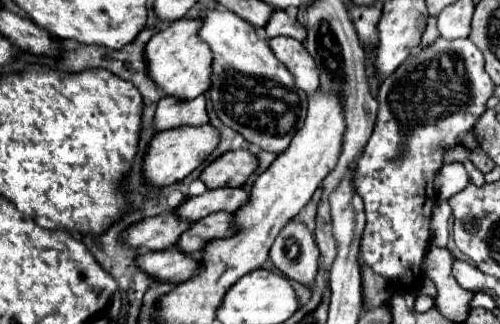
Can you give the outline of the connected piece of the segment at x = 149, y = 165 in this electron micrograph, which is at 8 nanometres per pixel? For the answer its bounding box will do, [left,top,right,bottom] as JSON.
[144,123,220,185]

